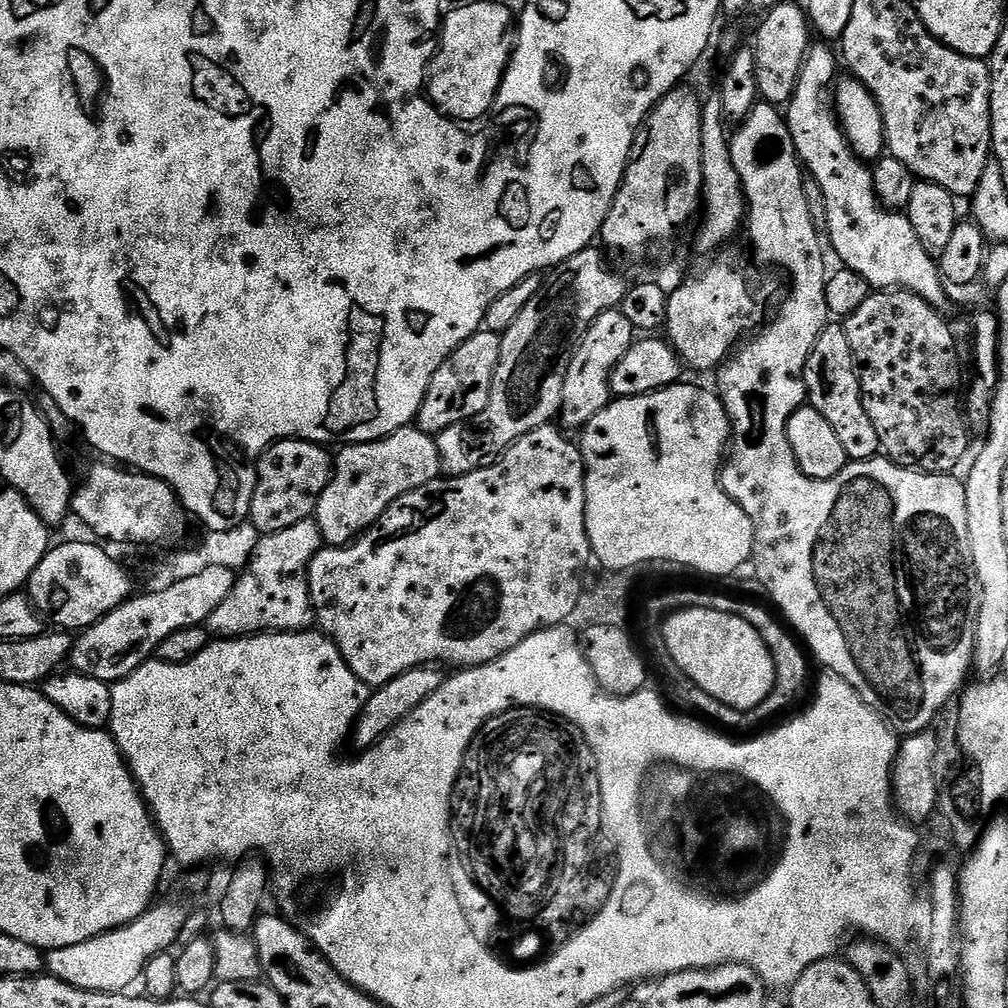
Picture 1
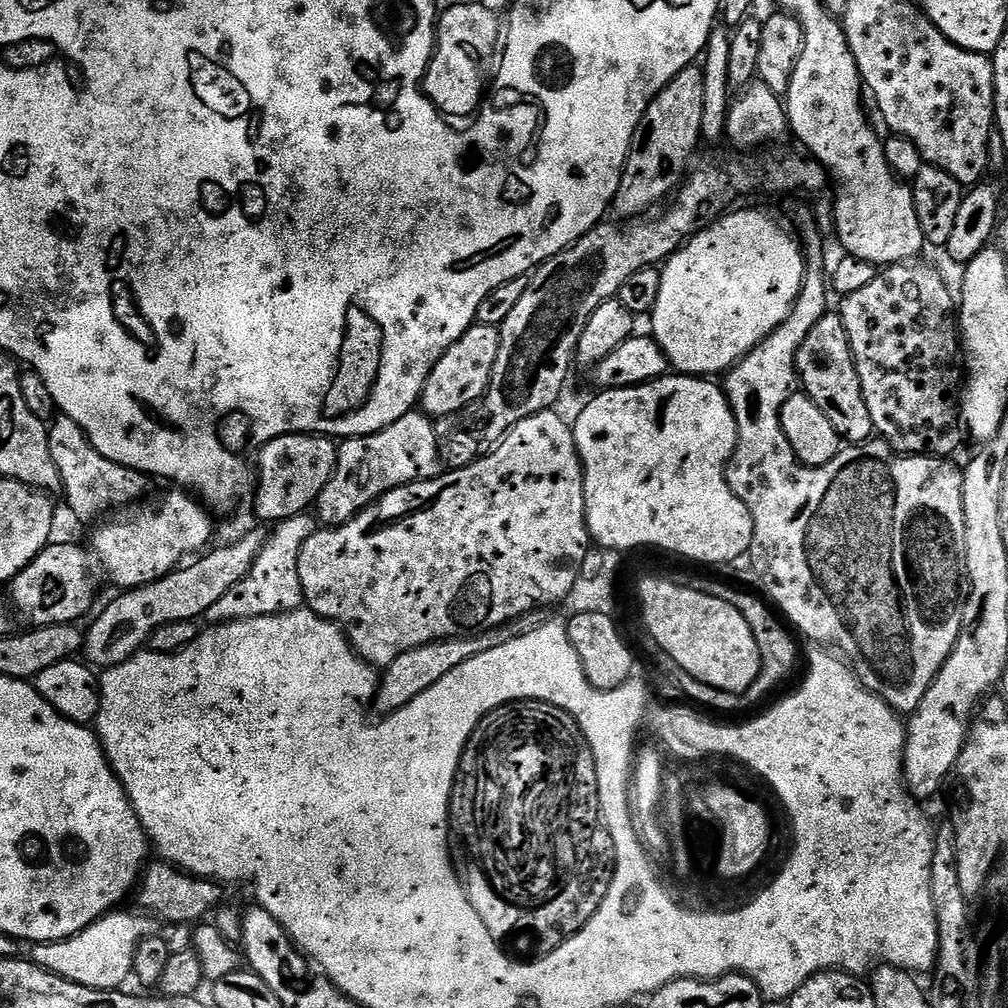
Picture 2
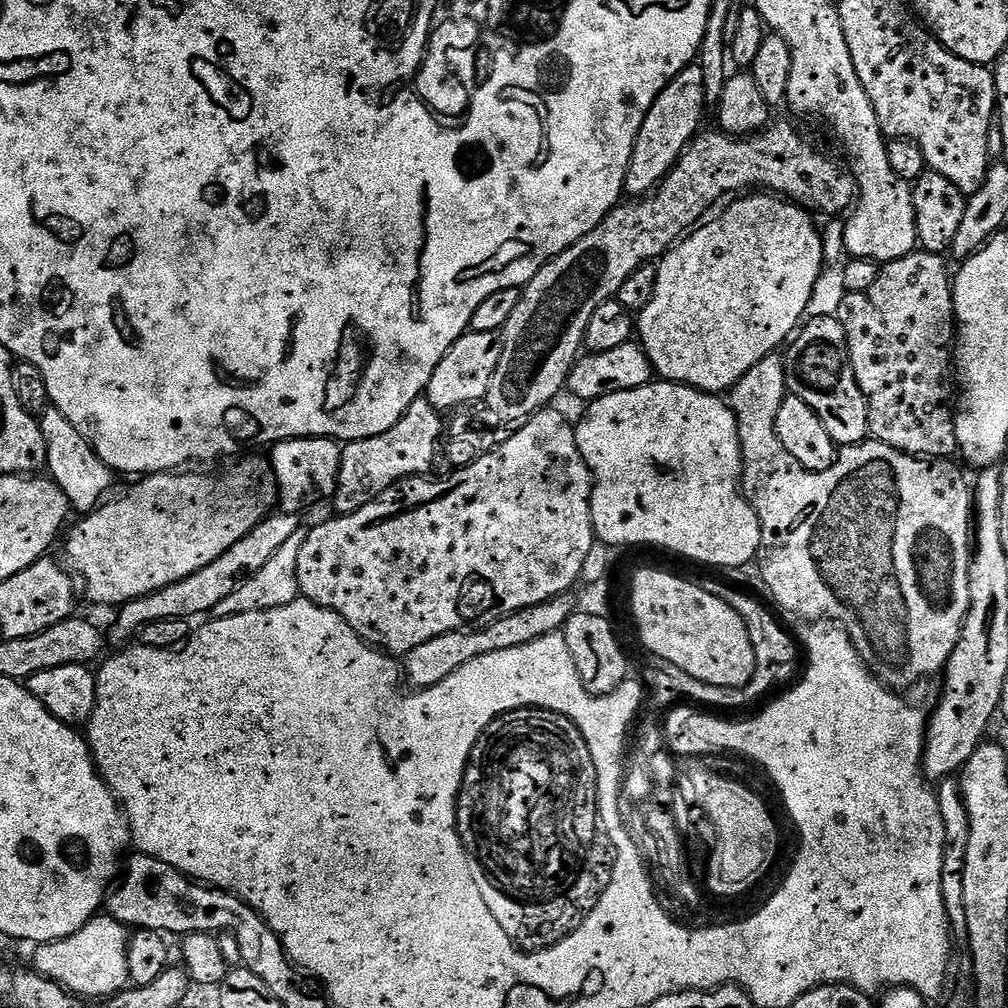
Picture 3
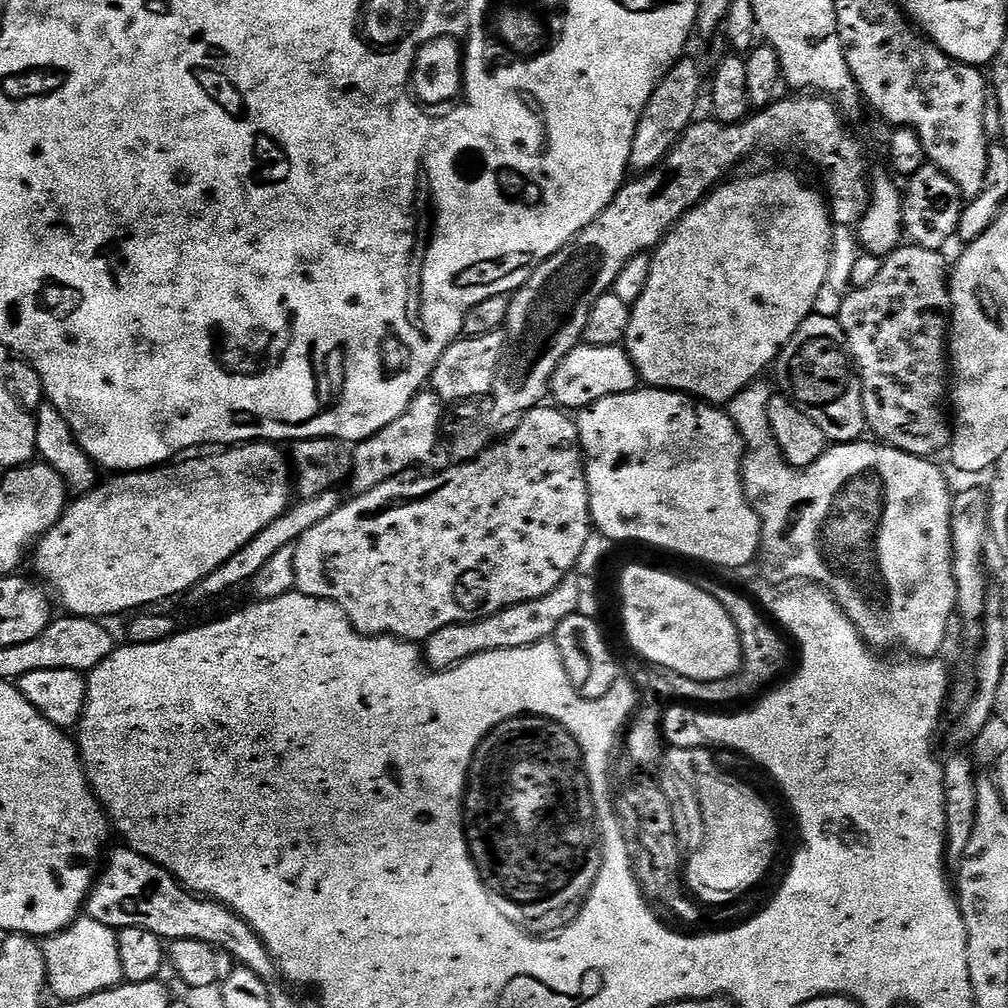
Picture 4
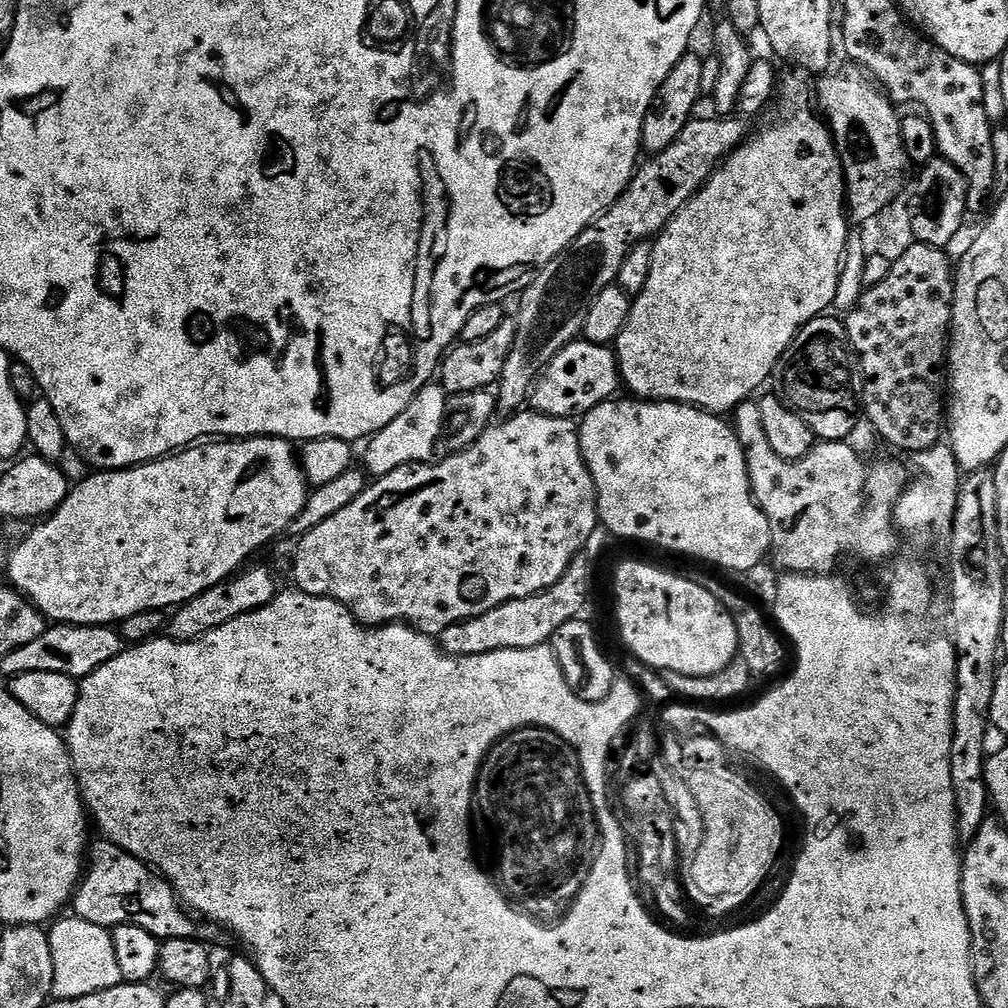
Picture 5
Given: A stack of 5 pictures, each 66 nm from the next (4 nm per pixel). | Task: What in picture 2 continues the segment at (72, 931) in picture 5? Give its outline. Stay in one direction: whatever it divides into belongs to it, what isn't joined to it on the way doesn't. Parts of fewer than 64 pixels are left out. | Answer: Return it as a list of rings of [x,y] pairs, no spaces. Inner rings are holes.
[[[113,910],[101,920],[95,920],[86,930],[82,930],[78,935],[72,936],[69,940],[53,940],[50,944],[32,944],[30,958],[38,966],[42,966],[47,972],[58,974],[70,982],[78,982],[87,988],[106,988],[109,990],[119,989],[124,986],[132,976],[134,966],[134,954],[142,940],[153,935],[153,921],[147,915],[139,914],[135,916],[132,912],[125,910]]]

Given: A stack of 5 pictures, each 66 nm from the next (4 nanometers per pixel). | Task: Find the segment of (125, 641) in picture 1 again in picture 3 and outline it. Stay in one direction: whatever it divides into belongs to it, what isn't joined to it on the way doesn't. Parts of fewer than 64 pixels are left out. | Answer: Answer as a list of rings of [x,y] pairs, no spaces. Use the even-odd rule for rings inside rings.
[[[273,514],[268,519],[254,526],[246,538],[234,542],[222,558],[210,562],[202,570],[190,574],[190,578],[182,578],[182,582],[174,582],[154,594],[146,594],[137,600],[131,600],[123,605],[116,616],[116,625],[112,628],[112,636],[116,640],[128,640],[135,637],[150,622],[158,622],[166,618],[188,620],[192,616],[211,613],[224,599],[234,594],[245,582],[254,577],[266,562],[273,558],[285,541],[302,528],[301,517],[296,514]]]

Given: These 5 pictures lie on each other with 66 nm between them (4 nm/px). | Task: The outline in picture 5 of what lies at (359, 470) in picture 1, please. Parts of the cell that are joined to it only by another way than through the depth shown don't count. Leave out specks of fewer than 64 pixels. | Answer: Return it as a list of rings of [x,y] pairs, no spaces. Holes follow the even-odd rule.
[[[428,383],[413,398],[410,406],[406,406],[406,410],[402,410],[402,414],[398,414],[398,418],[390,422],[390,426],[386,426],[367,441],[368,449],[364,452],[362,464],[369,477],[385,476],[407,464],[427,464],[437,455],[436,443],[439,445],[442,440],[448,397],[449,393],[439,383]]]

